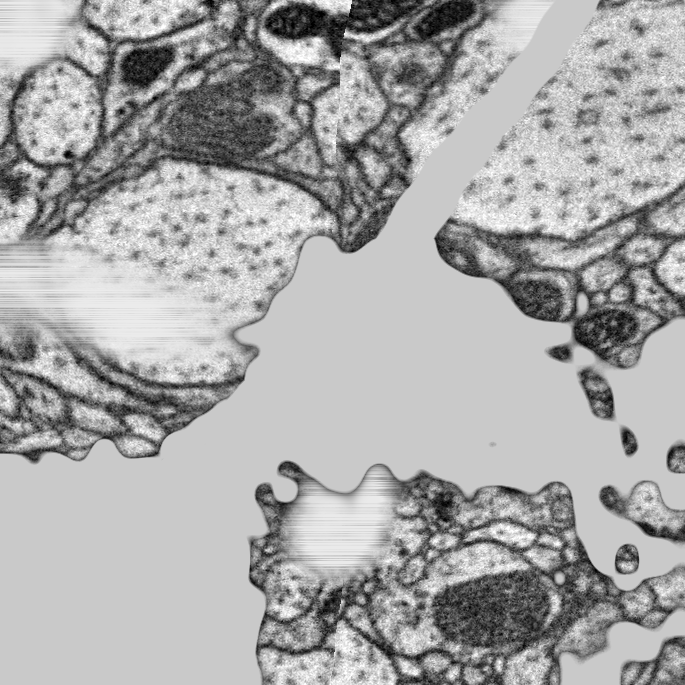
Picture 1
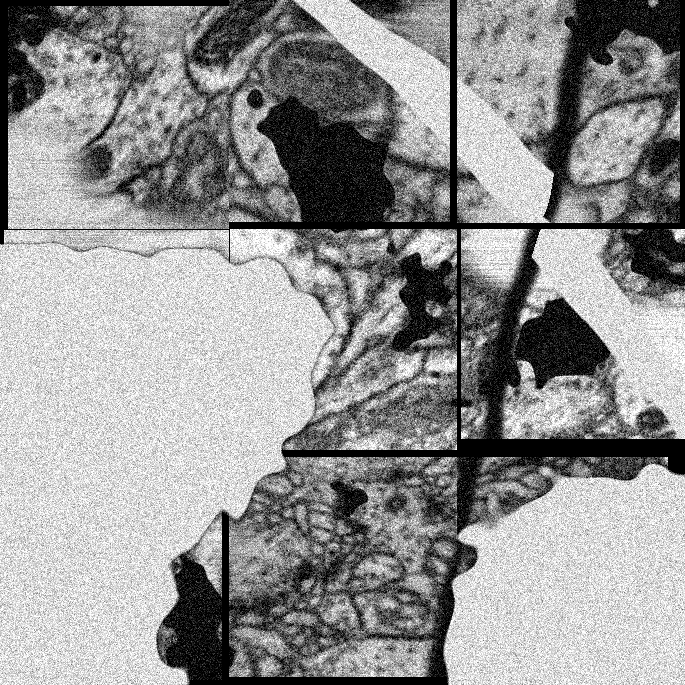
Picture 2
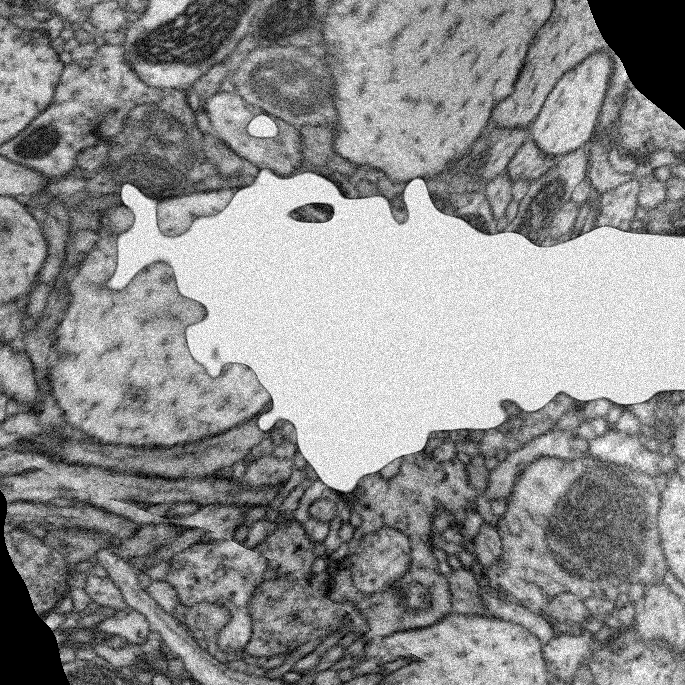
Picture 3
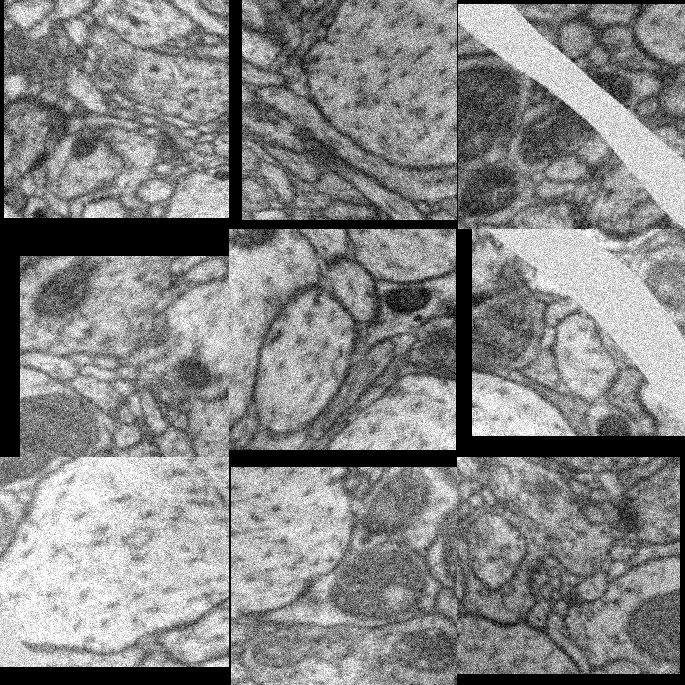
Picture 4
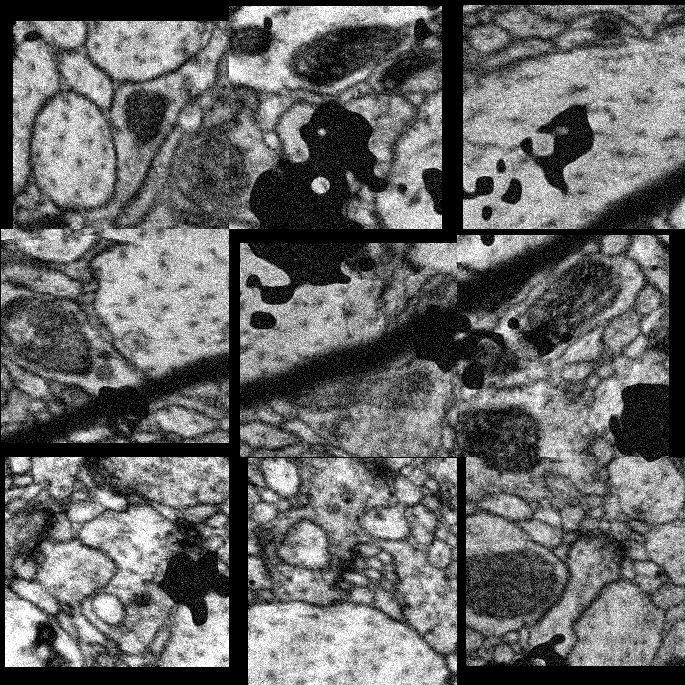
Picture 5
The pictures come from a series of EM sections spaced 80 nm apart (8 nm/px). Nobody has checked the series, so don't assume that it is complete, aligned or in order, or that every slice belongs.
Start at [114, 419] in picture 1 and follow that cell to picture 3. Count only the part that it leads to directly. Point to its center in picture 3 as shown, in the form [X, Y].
[148, 536]

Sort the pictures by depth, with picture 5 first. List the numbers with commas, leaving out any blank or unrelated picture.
5, 1, 4, 3, 2

